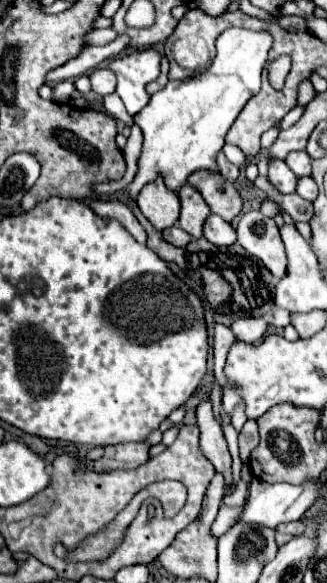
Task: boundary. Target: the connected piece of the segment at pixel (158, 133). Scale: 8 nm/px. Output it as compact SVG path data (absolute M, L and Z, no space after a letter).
M228 28L216 40L216 58L208 70L188 80L172 80L150 96L148 104L134 116L134 122L142 128L144 144L134 180L120 190L126 200L136 200L142 186L158 176L162 176L166 188L174 192L196 170L218 174L216 156L224 146L232 122L252 98L250 88L254 88L254 94L260 90L260 74L270 46L272 36L268 32Z

